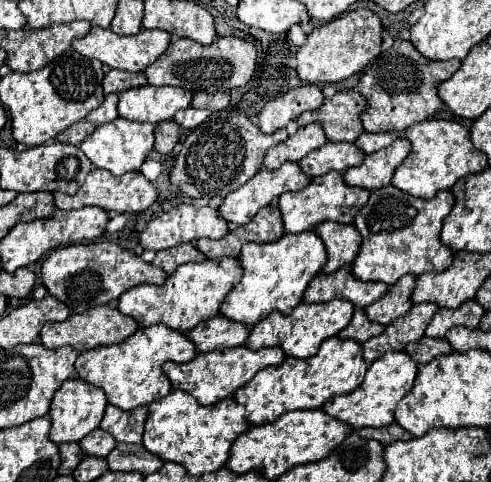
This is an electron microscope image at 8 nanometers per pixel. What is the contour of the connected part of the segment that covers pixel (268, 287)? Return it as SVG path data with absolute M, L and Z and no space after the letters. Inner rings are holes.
M314 231L284 233L274 243L246 243L238 261L242 267L242 277L220 305L220 315L254 327L272 311L280 311L284 315L292 313L292 309L302 301L310 279L326 263L326 249Z

